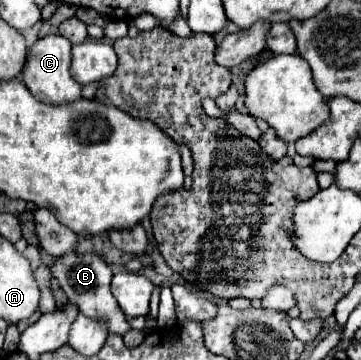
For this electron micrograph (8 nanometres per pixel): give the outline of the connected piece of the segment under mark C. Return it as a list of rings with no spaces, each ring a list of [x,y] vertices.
[[[50,33],[46,37],[40,37],[28,51],[28,59],[22,71],[22,81],[30,89],[30,93],[50,105],[60,105],[60,103],[72,103],[82,97],[82,85],[78,85],[72,75],[70,75],[70,49],[72,43],[56,33]]]

